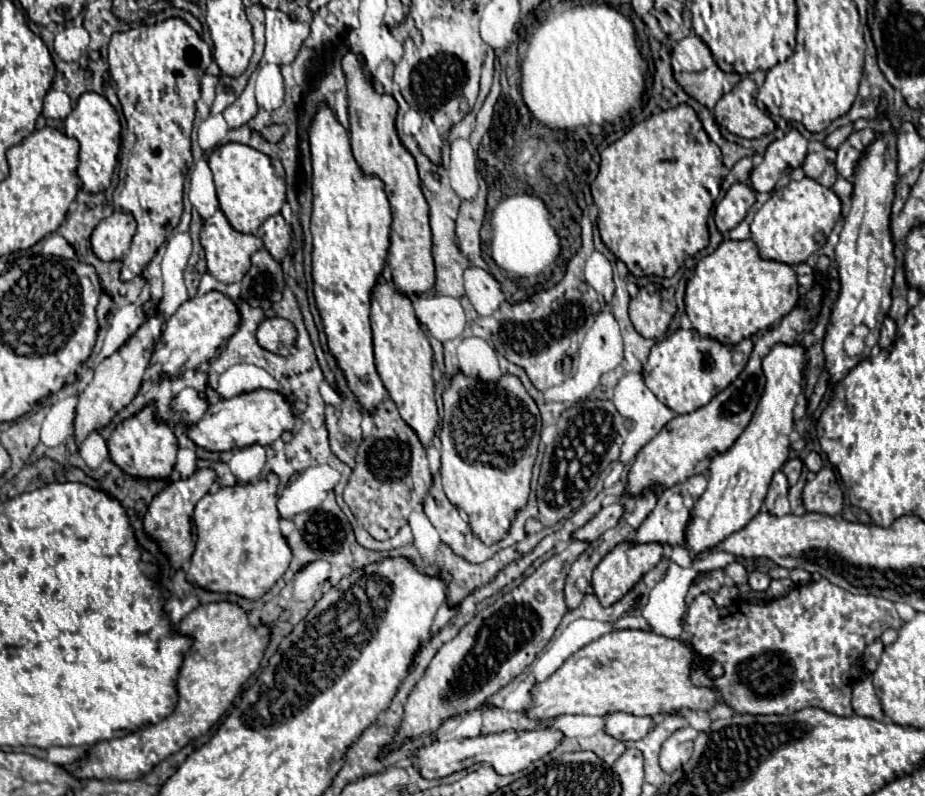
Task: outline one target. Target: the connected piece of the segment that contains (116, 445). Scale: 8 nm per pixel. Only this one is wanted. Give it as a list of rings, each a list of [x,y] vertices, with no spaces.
[[[150,402],[140,412],[122,420],[114,428],[114,432],[110,434],[110,440],[108,440],[108,450],[110,450],[112,462],[118,464],[120,468],[124,468],[124,472],[128,472],[130,476],[168,478],[176,464],[176,450],[178,450],[176,442],[178,440],[176,440],[172,428],[166,422],[158,420],[156,406],[154,406],[154,402]]]

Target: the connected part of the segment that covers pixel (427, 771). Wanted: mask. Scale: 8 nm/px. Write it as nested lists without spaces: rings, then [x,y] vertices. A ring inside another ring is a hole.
[[[530,730],[530,732],[500,732],[500,734],[488,734],[488,736],[476,736],[476,738],[462,738],[462,740],[448,740],[448,742],[432,742],[430,746],[424,746],[416,750],[414,764],[420,766],[420,774],[424,778],[442,778],[452,772],[458,772],[462,768],[468,768],[476,762],[490,762],[496,772],[500,774],[516,774],[528,768],[532,762],[542,758],[544,754],[558,748],[564,740],[564,734],[560,730]]]

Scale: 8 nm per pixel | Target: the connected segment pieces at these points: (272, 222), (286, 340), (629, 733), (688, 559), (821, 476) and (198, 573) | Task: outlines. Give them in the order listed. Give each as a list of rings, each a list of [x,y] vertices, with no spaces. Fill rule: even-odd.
[[[280,214],[270,216],[260,228],[258,228],[258,236],[262,238],[266,250],[272,254],[274,260],[282,260],[288,254],[288,246],[290,246],[290,230],[288,224],[284,222],[284,218]]]
[[[274,316],[274,318],[266,318],[260,324],[256,338],[258,338],[262,348],[266,348],[270,352],[276,352],[280,356],[288,356],[290,348],[294,348],[298,332],[296,332],[292,322]]]
[[[624,712],[608,714],[604,716],[604,720],[606,720],[606,732],[624,742],[644,738],[654,726],[654,720],[650,716],[632,716]]]
[[[672,546],[672,550],[670,550],[670,558],[672,558],[672,562],[680,564],[682,568],[692,568],[692,556],[690,556],[690,552],[688,552],[686,548]]]
[[[822,468],[816,478],[804,486],[804,504],[808,512],[824,512],[830,516],[842,512],[844,496],[832,468]]]
[[[270,472],[266,478],[250,484],[222,486],[196,504],[194,524],[198,542],[186,572],[188,582],[212,592],[236,592],[246,598],[260,598],[282,578],[292,560],[292,550],[280,532],[276,492],[278,476]]]

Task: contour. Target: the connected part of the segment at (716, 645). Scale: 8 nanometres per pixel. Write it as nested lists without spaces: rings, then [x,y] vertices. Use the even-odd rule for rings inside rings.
[[[820,578],[818,582],[812,580],[800,584],[800,588],[792,588],[786,596],[770,600],[770,604],[736,600],[726,608],[718,608],[708,594],[700,594],[688,606],[680,640],[688,644],[696,656],[696,664],[690,672],[692,684],[716,690],[724,698],[724,704],[736,714],[792,714],[800,708],[816,706],[838,716],[852,716],[852,686],[862,676],[862,666],[856,666],[856,660],[862,658],[864,648],[876,642],[886,628],[898,630],[902,624],[904,620],[898,616],[894,602],[876,596],[856,596]],[[710,662],[720,662],[724,674],[710,678]]]

